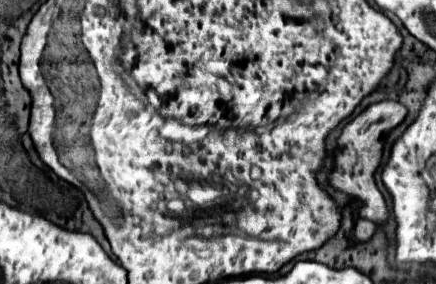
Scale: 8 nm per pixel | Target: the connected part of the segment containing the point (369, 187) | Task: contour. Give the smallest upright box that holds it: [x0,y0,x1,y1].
[330,101,408,225]

